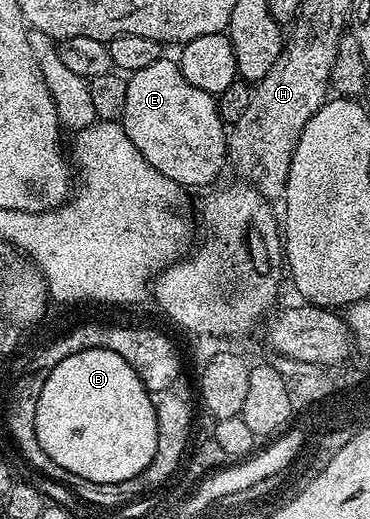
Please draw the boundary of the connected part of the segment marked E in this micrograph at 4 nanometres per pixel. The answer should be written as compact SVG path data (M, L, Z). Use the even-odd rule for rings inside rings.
M170 57L153 61L153 65L145 69L130 72L127 85L121 124L125 134L141 151L145 160L153 165L153 169L157 169L157 173L165 173L165 177L180 183L185 189L207 186L210 188L210 183L222 173L223 166L228 166L229 163L229 135L225 130L223 118L219 115L216 96L205 93L205 89L197 89L197 85L189 85L178 62Z

